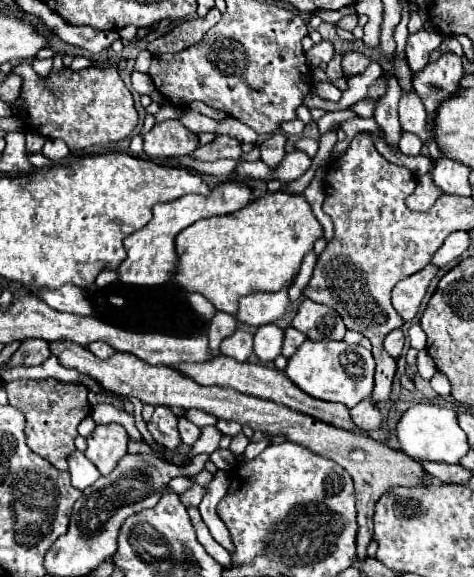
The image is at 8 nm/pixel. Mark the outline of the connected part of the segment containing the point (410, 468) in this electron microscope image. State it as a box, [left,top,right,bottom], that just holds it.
[50,342,426,558]

